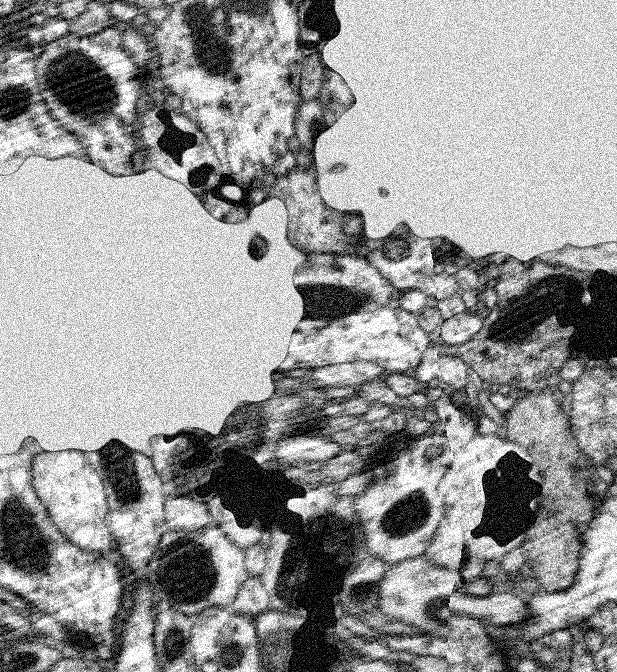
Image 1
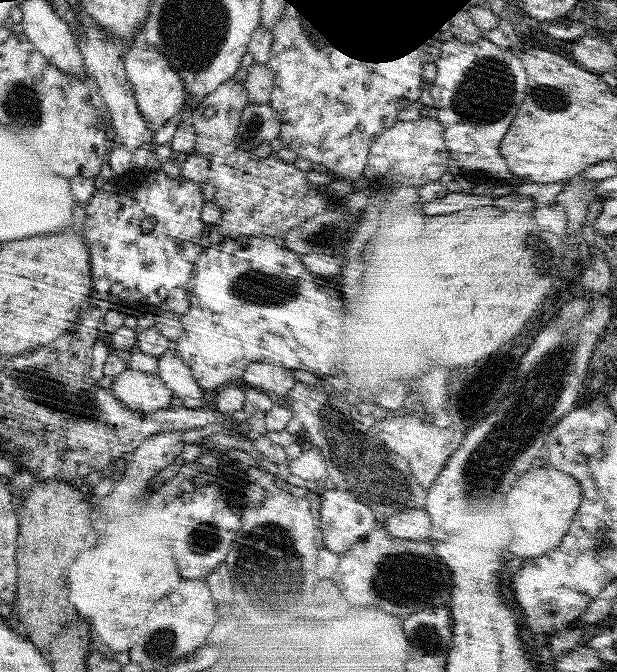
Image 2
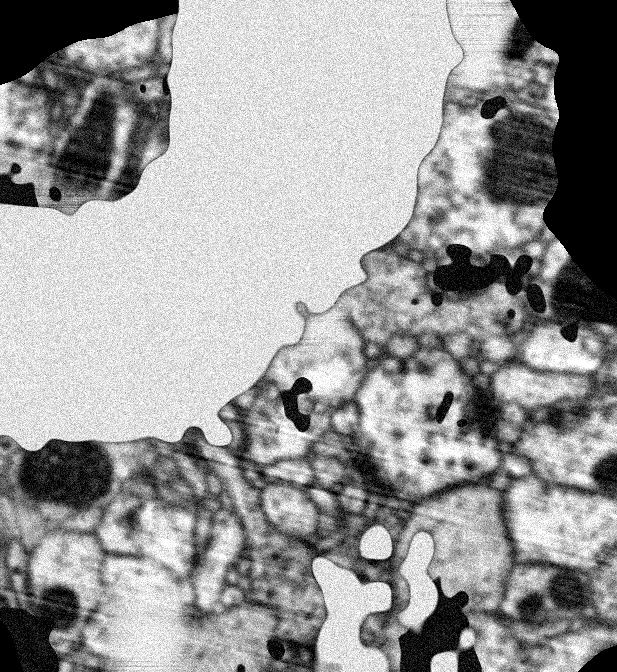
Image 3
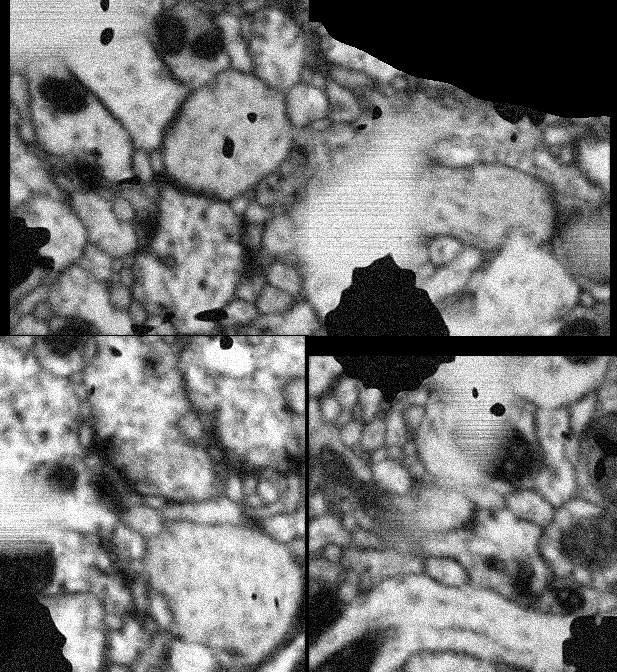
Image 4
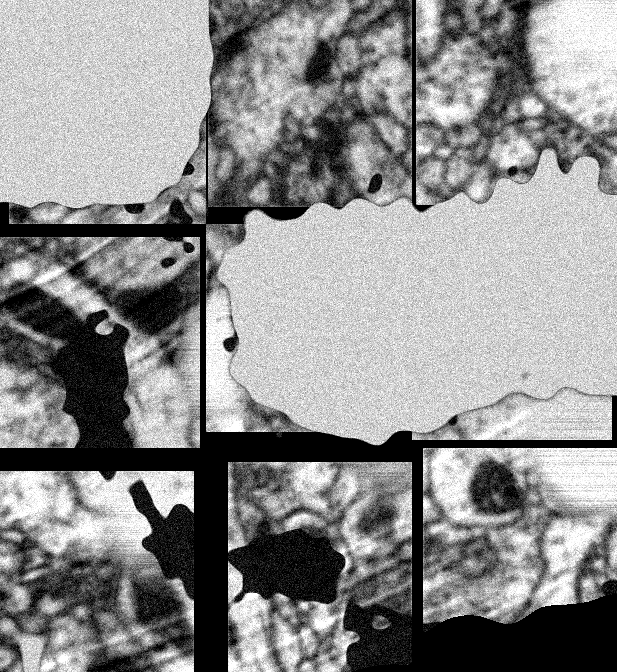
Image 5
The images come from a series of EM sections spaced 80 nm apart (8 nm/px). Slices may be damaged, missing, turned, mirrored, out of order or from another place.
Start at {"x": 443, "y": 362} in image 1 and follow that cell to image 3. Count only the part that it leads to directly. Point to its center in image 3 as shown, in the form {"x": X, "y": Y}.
{"x": 224, "y": 549}

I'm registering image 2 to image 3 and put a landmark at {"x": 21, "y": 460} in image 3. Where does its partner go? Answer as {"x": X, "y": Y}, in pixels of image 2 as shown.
{"x": 297, "y": 598}

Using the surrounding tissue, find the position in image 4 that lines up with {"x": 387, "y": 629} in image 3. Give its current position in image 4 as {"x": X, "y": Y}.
{"x": 310, "y": 131}

